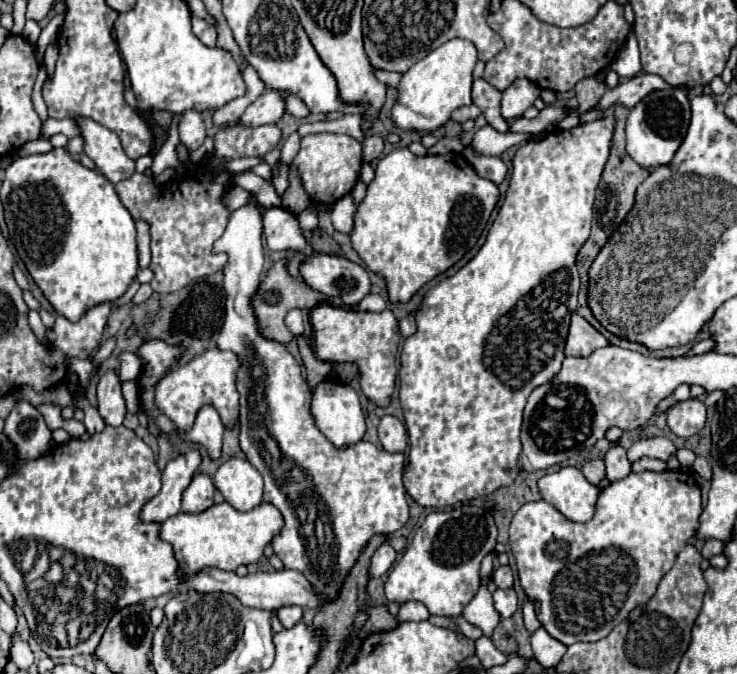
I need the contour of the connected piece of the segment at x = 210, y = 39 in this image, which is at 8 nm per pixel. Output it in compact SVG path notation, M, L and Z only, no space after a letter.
M192 16L192 30L194 34L206 44L206 46L216 46L216 40L218 40L218 32L212 24L208 24L206 20L202 18L196 18Z

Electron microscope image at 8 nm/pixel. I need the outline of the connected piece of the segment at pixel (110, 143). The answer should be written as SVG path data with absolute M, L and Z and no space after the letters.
M76 118L76 120L80 124L80 134L86 140L84 152L94 160L100 174L104 174L110 182L118 184L136 172L134 160L126 156L122 142L114 132L88 118Z

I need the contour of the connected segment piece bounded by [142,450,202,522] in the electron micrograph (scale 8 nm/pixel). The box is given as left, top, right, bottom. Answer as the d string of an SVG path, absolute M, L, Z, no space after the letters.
M188 450L178 458L170 460L162 470L162 488L160 492L142 508L144 522L162 522L170 516L180 514L182 492L192 482L192 476L202 464L202 454L198 450Z

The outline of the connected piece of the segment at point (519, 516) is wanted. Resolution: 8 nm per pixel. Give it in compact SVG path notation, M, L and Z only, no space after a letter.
M678 470L631 472L624 480L604 488L596 504L598 508L590 522L574 524L544 500L528 502L516 512L510 524L510 548L516 558L520 584L534 602L544 630L566 646L602 640L638 604L646 604L654 596L662 576L672 568L678 552L692 540L702 512L696 480L692 474Z

